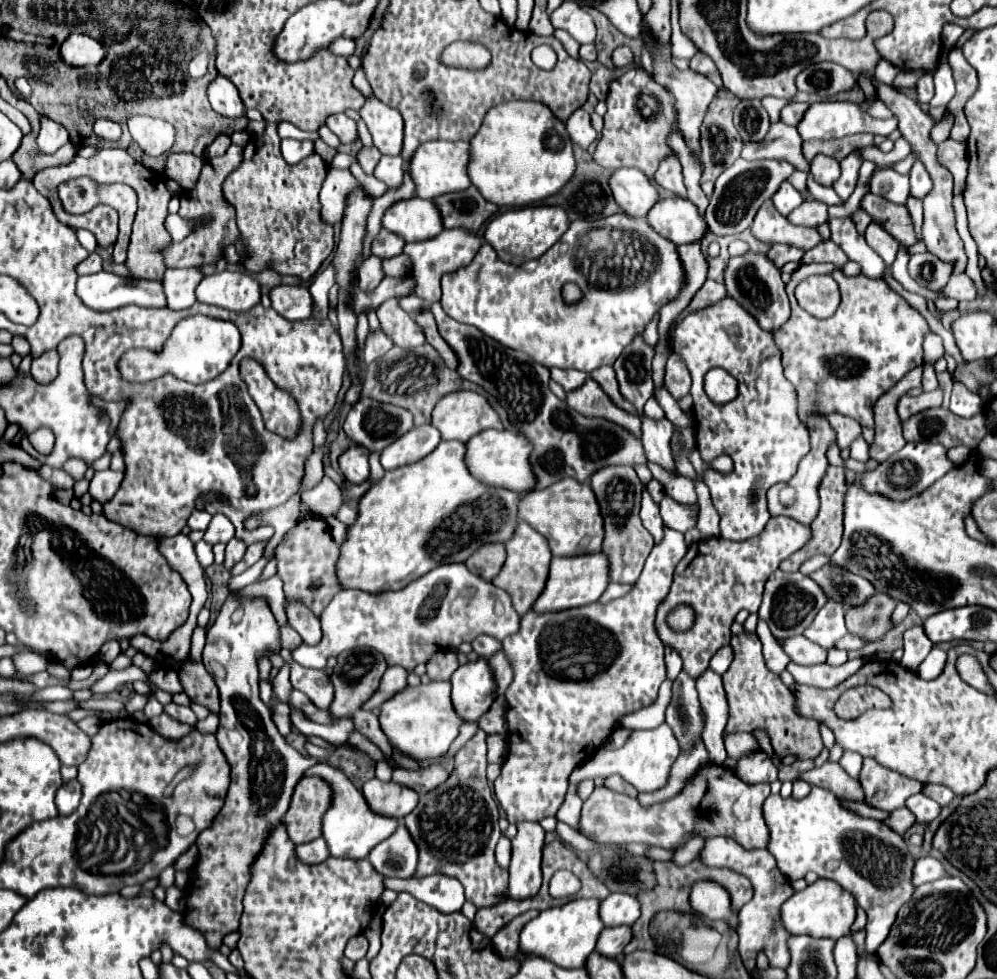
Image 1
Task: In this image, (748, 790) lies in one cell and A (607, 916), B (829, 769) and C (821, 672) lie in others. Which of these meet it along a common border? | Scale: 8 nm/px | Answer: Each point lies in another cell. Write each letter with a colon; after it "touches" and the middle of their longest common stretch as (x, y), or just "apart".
A: apart
B: apart
C: apart

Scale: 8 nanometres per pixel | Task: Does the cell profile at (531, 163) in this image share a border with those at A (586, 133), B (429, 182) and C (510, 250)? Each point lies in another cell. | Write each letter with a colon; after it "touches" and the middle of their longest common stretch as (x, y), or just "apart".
A: touches (568, 133)
B: touches (467, 162)
C: touches (528, 204)

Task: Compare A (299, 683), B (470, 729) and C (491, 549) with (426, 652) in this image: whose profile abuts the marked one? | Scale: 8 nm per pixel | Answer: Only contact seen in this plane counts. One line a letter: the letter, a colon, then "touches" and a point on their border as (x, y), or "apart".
A: touches (302, 665)
B: apart
C: touches (476, 574)

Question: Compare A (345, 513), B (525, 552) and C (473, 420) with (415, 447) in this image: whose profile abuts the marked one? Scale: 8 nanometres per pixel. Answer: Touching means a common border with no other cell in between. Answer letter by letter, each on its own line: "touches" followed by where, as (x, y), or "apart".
A: apart
B: apart
C: touches (437, 429)

